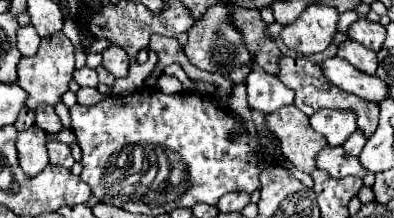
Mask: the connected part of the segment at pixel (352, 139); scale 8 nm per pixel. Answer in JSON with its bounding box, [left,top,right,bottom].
[343,130,365,156]

